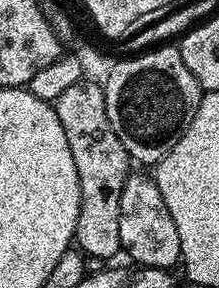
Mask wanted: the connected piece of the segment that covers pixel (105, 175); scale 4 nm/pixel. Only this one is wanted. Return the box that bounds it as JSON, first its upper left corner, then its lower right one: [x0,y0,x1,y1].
[52,77,132,260]

